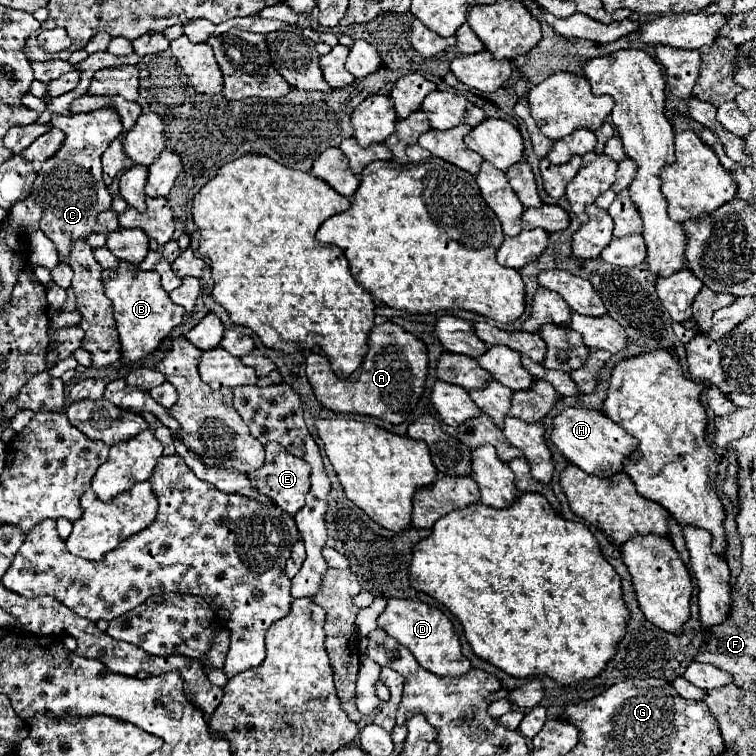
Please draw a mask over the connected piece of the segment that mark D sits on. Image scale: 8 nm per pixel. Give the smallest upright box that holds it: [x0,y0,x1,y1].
[378,599,470,677]

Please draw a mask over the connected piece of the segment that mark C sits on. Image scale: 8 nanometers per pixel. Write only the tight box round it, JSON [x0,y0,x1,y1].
[30,107,124,289]

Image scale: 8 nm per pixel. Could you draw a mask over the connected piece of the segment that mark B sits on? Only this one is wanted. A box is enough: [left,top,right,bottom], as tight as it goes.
[102,263,184,363]

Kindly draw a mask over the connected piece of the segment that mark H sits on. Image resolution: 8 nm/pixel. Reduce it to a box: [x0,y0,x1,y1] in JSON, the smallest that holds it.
[550,407,638,475]

